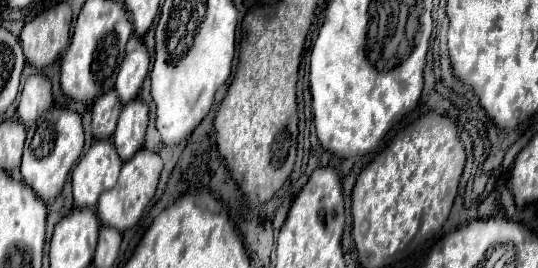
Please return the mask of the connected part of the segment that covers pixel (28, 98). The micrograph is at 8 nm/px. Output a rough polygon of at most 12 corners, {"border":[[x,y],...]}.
{"border":[[28,76],[16,108],[18,120],[34,124],[52,106],[50,80]]}

